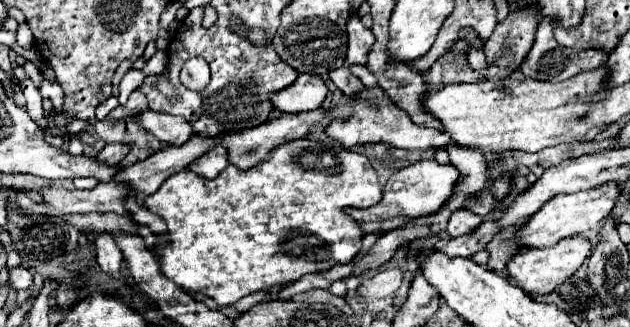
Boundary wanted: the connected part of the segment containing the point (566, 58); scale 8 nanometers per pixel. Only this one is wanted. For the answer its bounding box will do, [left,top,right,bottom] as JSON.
[520,17,608,83]

